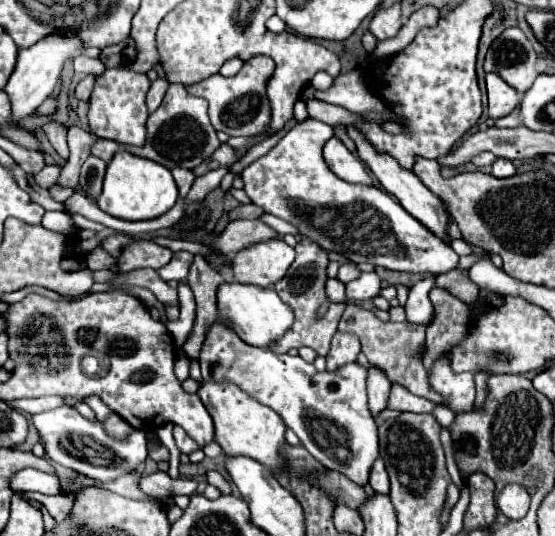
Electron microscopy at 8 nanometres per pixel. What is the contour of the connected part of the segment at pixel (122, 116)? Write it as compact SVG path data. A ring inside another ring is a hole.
M105 70L103 76L99 76L91 102L89 102L89 128L107 140L123 142L123 144L135 144L143 146L145 142L145 122L147 122L147 106L145 106L145 94L149 90L151 82L145 74L135 74L129 70Z

